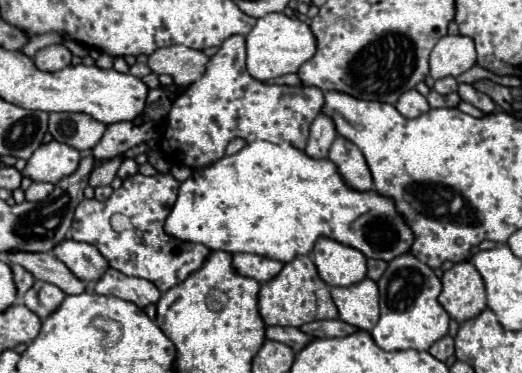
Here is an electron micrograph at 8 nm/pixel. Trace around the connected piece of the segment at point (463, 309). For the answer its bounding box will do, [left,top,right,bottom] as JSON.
[438,262,486,322]

